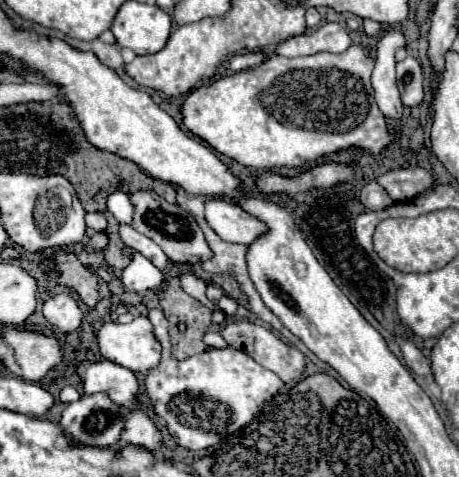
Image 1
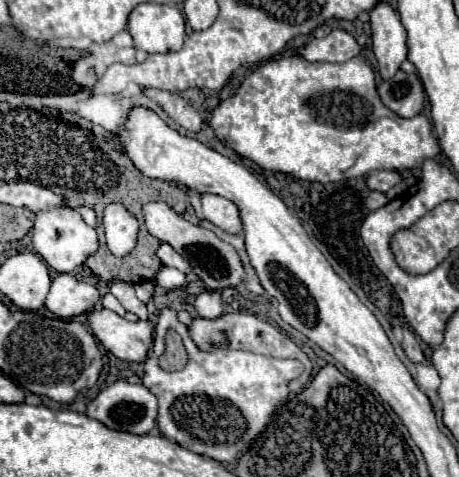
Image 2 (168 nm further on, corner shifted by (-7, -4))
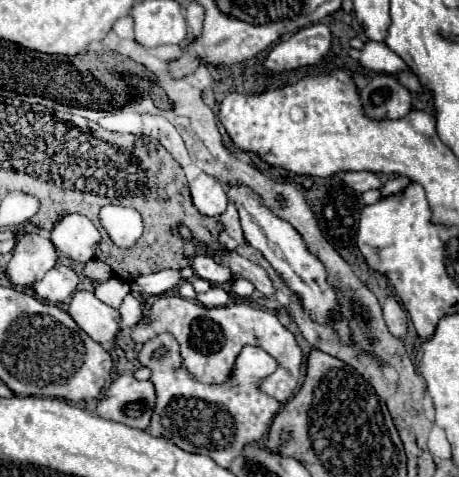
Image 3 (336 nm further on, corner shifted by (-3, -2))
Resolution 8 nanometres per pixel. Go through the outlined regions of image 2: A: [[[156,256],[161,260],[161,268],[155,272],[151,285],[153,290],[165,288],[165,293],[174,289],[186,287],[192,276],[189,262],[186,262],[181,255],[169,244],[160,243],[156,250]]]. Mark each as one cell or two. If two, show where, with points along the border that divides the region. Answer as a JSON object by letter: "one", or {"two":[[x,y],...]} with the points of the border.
{"A":{"two":[[162,265],[174,267],[190,276]]}}

